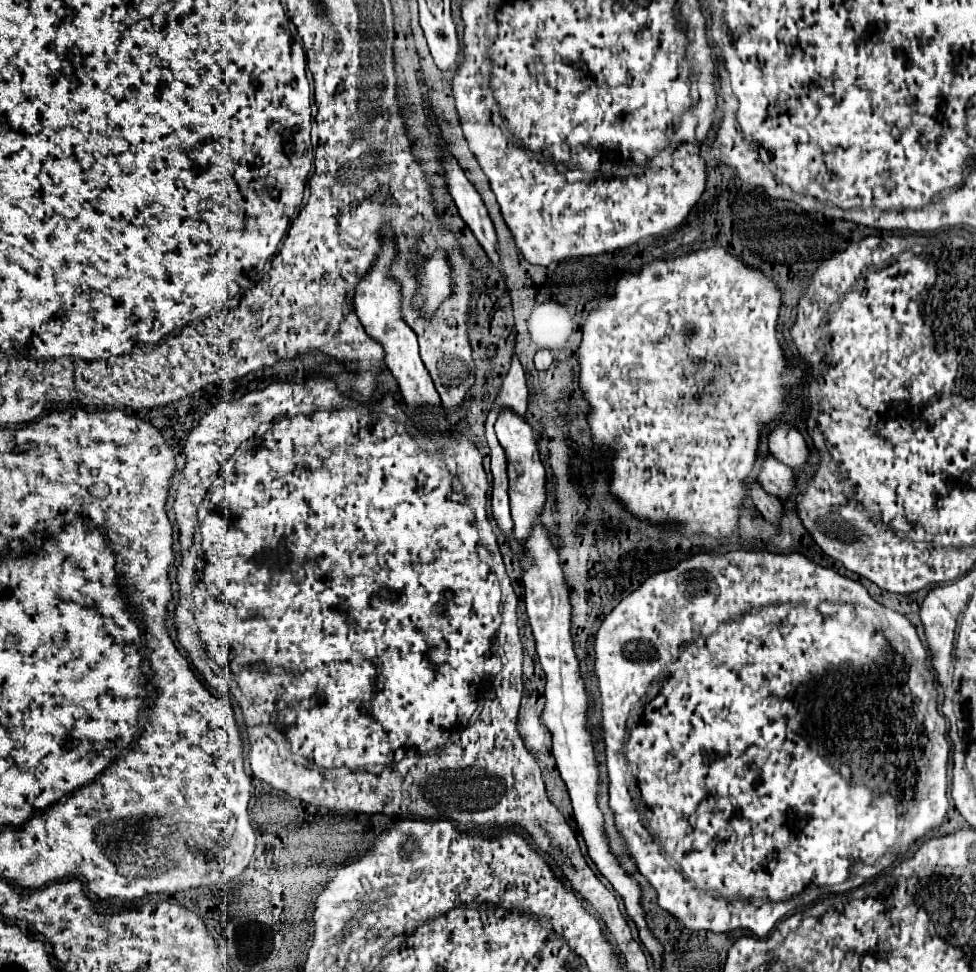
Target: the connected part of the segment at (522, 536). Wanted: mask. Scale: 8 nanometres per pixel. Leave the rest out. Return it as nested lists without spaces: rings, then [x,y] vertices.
[[[502,409],[498,419],[496,419],[496,435],[500,445],[506,451],[506,461],[508,461],[508,477],[510,477],[510,507],[512,507],[512,519],[514,519],[514,535],[520,543],[526,541],[534,521],[540,517],[544,501],[546,501],[546,475],[544,475],[544,465],[540,461],[540,451],[538,443],[534,437],[534,431],[526,417]]]

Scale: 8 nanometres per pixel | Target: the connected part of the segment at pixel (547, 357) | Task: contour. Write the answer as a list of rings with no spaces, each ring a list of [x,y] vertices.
[[[538,351],[534,357],[534,365],[538,371],[546,371],[552,365],[552,353],[550,351]]]

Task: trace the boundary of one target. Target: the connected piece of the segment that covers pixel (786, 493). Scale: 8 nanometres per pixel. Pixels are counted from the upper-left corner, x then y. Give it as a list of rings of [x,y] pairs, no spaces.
[[[772,455],[764,459],[758,481],[766,489],[768,495],[778,497],[780,501],[786,501],[792,495],[792,489],[796,485],[794,471],[790,467],[786,467],[784,463],[776,461]]]

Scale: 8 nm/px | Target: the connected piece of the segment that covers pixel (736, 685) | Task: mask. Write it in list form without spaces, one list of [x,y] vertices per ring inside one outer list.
[[[732,551],[726,555],[708,555],[708,553],[694,555],[682,561],[680,565],[676,565],[674,569],[648,577],[642,583],[642,587],[638,587],[634,593],[624,597],[602,621],[598,635],[596,635],[594,649],[596,649],[596,677],[600,685],[600,695],[602,695],[602,727],[604,727],[604,741],[606,741],[606,765],[608,765],[608,777],[610,777],[610,807],[616,813],[616,827],[620,835],[624,837],[626,847],[630,849],[638,865],[638,871],[658,891],[658,905],[666,909],[668,913],[672,913],[676,919],[680,919],[682,925],[692,931],[706,929],[714,933],[720,933],[720,931],[728,933],[734,929],[750,929],[754,935],[766,937],[776,927],[776,923],[786,917],[788,911],[806,907],[829,895],[848,892],[875,877],[884,868],[889,867],[898,855],[905,855],[913,841],[922,837],[928,829],[940,825],[948,811],[946,771],[948,771],[950,745],[946,739],[946,719],[938,713],[936,679],[928,665],[928,651],[920,643],[914,625],[904,615],[876,603],[868,595],[866,587],[860,585],[858,581],[842,577],[832,569],[824,569],[808,561],[800,553],[782,555],[782,553],[768,553],[768,551]]]

